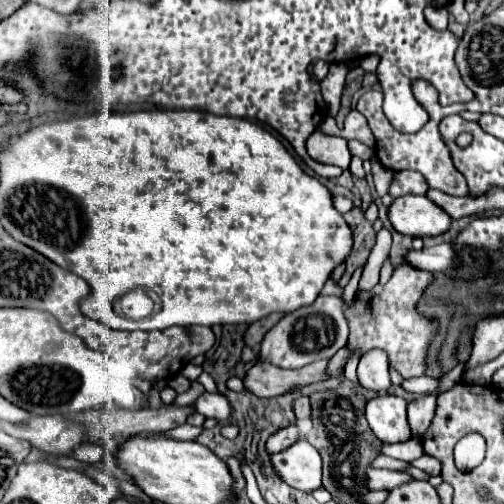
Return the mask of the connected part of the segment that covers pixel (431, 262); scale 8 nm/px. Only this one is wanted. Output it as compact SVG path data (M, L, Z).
M440 244L440 246L432 246L432 248L422 248L422 250L408 250L404 254L404 258L408 260L410 266L416 266L416 268L422 268L428 272L438 270L442 274L448 274L448 270L456 262L452 244Z

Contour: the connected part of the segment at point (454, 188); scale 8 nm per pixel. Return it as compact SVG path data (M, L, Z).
M369 90L366 91L358 100L357 110L362 113L370 124L370 130L376 138L376 156L382 162L382 166L386 166L388 170L416 170L426 178L428 188L436 188L442 190L446 194L452 196L462 196L468 194L468 184L466 178L456 170L456 166L452 164L452 158L448 154L448 146L444 144L438 124L440 124L440 112L432 112L430 114L430 122L432 122L432 142L422 142L422 138L412 136L412 134L404 134L394 130L394 126L388 122L384 115L382 91Z

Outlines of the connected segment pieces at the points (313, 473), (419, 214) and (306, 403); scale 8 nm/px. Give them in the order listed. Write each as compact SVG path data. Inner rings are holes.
M294 442L288 450L270 456L272 468L288 486L312 492L322 486L322 458L308 442Z
M400 196L388 206L392 228L408 236L438 236L450 228L452 218L426 196Z
M298 396L294 402L296 418L310 418L310 400L308 396Z

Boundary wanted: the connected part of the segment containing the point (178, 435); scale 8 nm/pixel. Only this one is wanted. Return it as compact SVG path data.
M184 424L184 426L178 426L170 432L166 432L164 436L168 438L174 438L174 440L196 440L200 434L202 434L204 428L196 428L196 426L190 426L190 424Z

